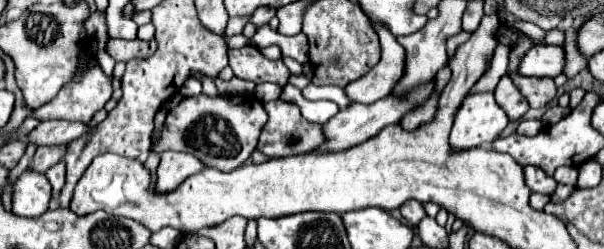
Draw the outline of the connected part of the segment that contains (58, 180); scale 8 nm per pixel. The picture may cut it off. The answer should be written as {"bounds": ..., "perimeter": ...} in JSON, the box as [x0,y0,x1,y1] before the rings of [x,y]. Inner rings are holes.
{"bounds":[45,160,65,196],"perimeter":[[[65,160],[57,162],[57,166],[51,166],[47,172],[45,172],[47,180],[51,182],[53,186],[53,196],[59,196],[63,184],[65,184]]]}

